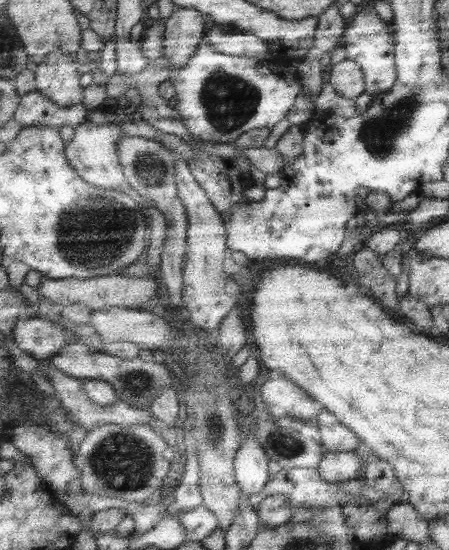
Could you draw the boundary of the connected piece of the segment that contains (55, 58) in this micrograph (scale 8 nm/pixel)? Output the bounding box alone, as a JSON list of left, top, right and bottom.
[37,50,86,107]

